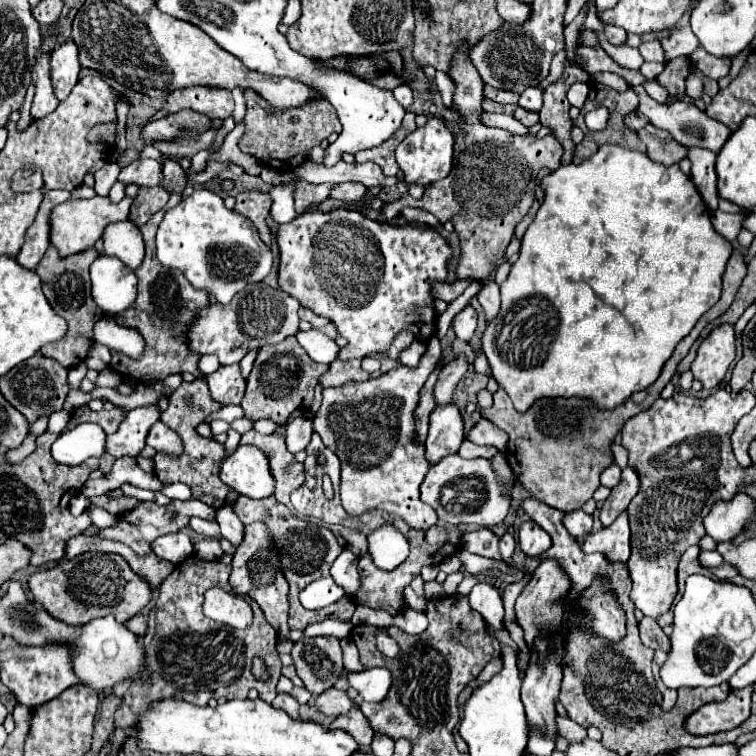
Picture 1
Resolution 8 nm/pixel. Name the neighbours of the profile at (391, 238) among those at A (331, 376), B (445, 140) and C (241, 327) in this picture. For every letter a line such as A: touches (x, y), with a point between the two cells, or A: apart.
A: touches (349, 359)
B: apart
C: touches (290, 295)

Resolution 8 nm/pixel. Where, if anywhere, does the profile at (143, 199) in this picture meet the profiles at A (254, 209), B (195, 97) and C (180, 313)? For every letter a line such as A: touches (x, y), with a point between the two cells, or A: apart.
A: apart
B: apart
C: touches (150, 218)

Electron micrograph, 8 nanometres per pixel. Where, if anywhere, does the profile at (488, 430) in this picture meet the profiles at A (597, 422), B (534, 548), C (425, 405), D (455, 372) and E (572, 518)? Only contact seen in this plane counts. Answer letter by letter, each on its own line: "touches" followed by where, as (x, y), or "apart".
A: touches (499, 428)
B: apart
C: apart
D: apart
E: apart

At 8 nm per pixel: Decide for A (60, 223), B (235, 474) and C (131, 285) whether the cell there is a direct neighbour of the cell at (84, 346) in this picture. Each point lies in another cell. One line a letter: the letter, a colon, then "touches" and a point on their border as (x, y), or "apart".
A: touches (70, 255)
B: apart
C: touches (90, 288)

